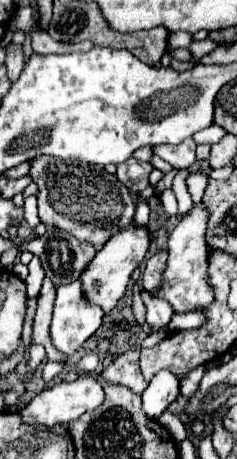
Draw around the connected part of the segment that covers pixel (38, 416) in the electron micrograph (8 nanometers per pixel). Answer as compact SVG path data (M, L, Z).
M79 377L75 381L61 381L35 395L23 409L21 417L25 423L41 423L45 427L53 427L55 423L67 425L79 415L97 409L101 403L103 403L103 387L93 377Z

